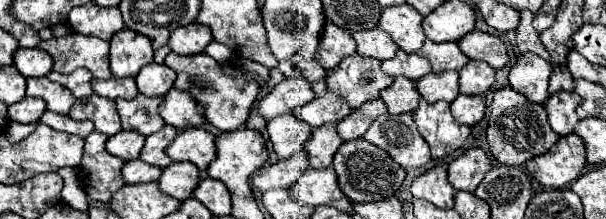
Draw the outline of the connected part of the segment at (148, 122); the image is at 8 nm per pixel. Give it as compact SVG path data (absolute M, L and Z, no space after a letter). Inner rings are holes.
M138 94L132 100L118 98L116 106L118 106L122 126L128 130L138 130L144 136L158 132L166 124L158 112L162 100L164 98L148 98L142 94Z

